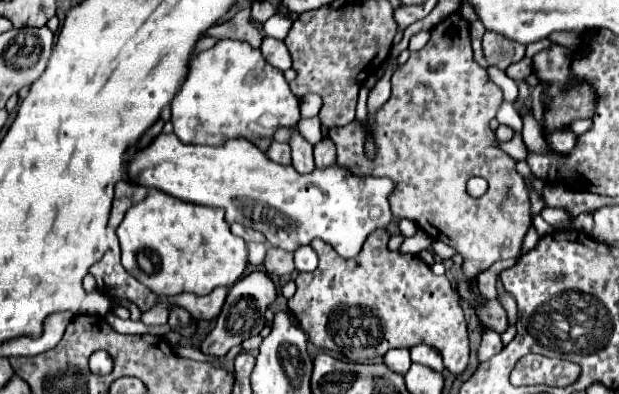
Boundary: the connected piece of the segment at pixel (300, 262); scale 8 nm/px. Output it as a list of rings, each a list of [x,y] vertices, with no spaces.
[[[299,247],[299,251],[293,253],[295,259],[295,267],[297,269],[315,269],[317,267],[317,255],[311,247]]]

